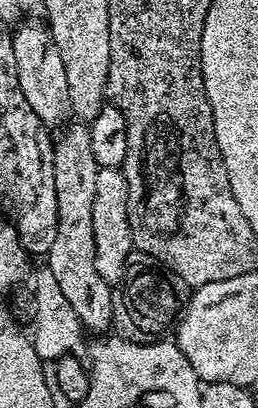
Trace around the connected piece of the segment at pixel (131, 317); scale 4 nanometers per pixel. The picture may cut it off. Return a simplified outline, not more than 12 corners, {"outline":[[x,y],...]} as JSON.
{"outline":[[133,261],[112,296],[115,333],[154,342],[188,307],[186,280]]}

